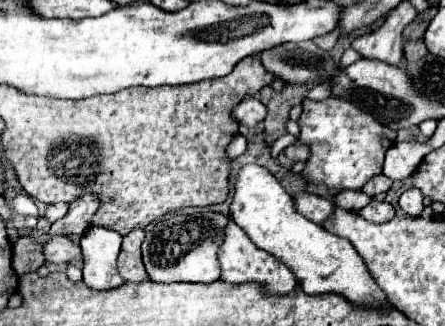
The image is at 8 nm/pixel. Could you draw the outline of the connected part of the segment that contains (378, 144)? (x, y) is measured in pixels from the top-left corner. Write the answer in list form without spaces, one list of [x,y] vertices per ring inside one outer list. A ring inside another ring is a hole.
[[[329,96],[321,102],[313,102],[313,100],[303,100],[303,112],[301,112],[301,118],[299,118],[299,128],[301,128],[301,136],[303,138],[303,144],[307,144],[311,148],[311,156],[307,160],[307,166],[303,170],[303,176],[307,176],[307,184],[325,184],[329,188],[335,188],[335,190],[361,190],[363,184],[375,176],[375,174],[381,174],[381,166],[383,166],[385,152],[387,148],[395,142],[391,138],[397,136],[395,130],[379,124],[373,116],[365,114],[363,110],[359,110],[353,102],[349,100],[343,100],[343,98],[335,98],[335,96]]]

